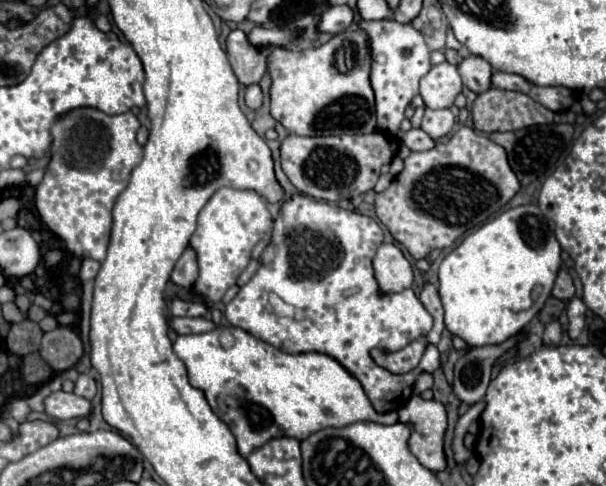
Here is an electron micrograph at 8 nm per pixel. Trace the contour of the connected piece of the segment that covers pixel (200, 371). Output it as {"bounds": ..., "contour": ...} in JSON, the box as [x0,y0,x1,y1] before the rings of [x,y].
{"bounds":[172,327,398,457],"contour":[[[230,327],[230,331],[236,339],[230,349],[224,349],[220,345],[220,329],[200,335],[178,335],[172,347],[174,353],[184,361],[190,383],[204,391],[212,411],[234,433],[240,455],[248,457],[252,449],[268,443],[274,437],[294,437],[302,441],[308,437],[308,433],[320,431],[324,427],[340,427],[356,421],[380,421],[386,425],[398,421],[398,413],[376,413],[372,405],[368,405],[368,397],[364,389],[360,389],[356,377],[352,377],[334,357],[328,357],[324,353],[290,355],[256,339],[240,327]]]}

